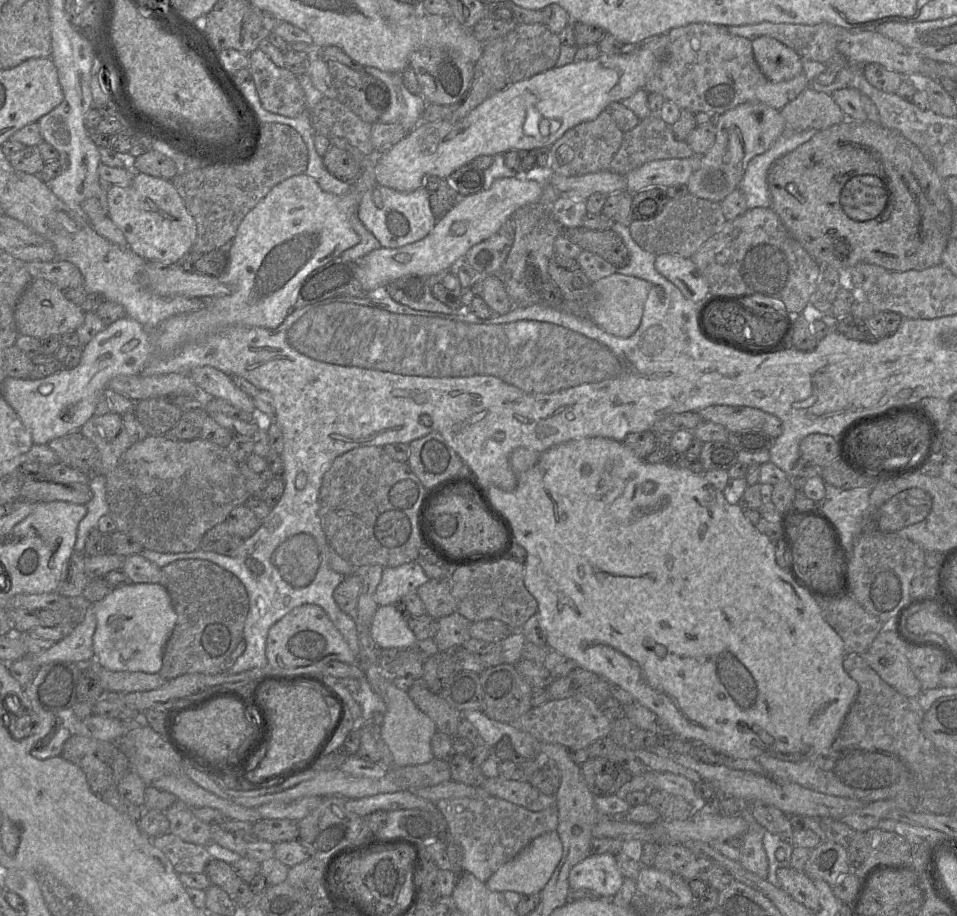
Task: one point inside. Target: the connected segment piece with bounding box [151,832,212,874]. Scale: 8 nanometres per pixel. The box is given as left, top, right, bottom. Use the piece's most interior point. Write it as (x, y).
(185, 857)

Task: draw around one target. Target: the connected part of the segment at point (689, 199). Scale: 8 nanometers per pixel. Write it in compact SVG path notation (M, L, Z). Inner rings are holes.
M691 194L668 201L658 216L651 220L633 220L629 226L633 240L645 251L656 256L663 254L691 257L726 223L721 203Z

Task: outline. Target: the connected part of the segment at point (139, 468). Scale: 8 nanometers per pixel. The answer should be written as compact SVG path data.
M148 435L127 449L117 466L105 477L108 515L115 522L117 530L137 541L144 550L158 553L198 550L205 533L225 522L230 512L244 505L250 496L239 464L227 448L202 438L178 441L166 436Z

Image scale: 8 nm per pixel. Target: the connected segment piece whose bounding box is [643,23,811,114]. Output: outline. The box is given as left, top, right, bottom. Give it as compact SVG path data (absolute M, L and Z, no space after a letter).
M692 23L675 28L664 34L667 45L655 73L644 86L647 93L661 94L666 101L676 104L681 110L693 113L715 112L723 114L736 106L747 102L758 102L781 110L793 101L811 82L803 73L791 80L773 82L760 70L755 61L752 42L744 37L730 34L726 27L708 23Z

